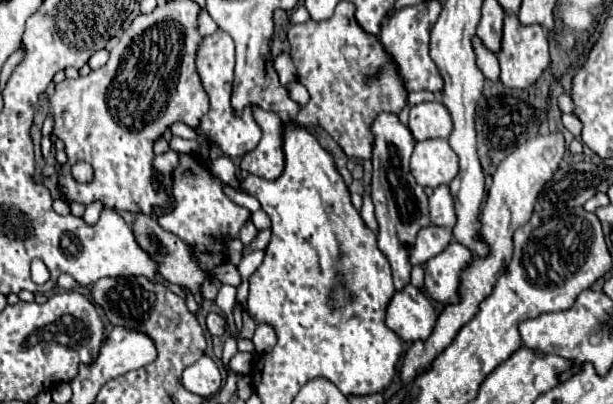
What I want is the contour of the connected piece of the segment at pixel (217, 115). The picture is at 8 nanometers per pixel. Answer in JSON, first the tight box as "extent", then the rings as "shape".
{"extent":[198,31,260,157],"shape":[[[216,31],[210,37],[204,37],[202,47],[198,51],[198,71],[204,83],[204,89],[210,97],[210,111],[202,117],[200,129],[206,139],[218,145],[228,157],[242,157],[252,151],[260,141],[260,127],[252,119],[252,109],[246,107],[240,117],[232,113],[230,93],[232,93],[232,77],[234,77],[234,41],[228,33]]]}

